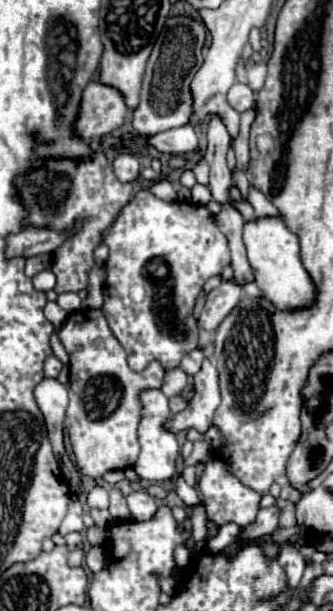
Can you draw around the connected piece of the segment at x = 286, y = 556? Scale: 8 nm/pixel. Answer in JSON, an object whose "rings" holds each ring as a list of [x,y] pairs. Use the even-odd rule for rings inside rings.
{"rings":[[[284,544],[280,554],[279,563],[285,569],[288,585],[295,588],[304,573],[305,558],[290,544]]]}

